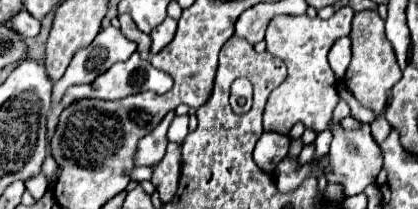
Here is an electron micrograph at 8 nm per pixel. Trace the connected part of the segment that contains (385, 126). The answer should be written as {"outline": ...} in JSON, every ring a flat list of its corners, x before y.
{"outline":[[385,104,383,112,371,122,371,132,373,132,373,138,377,138,377,142,383,142,383,140,389,136,389,130,391,130,389,122,385,120,385,110,387,110,387,106,389,106,389,104]]}

